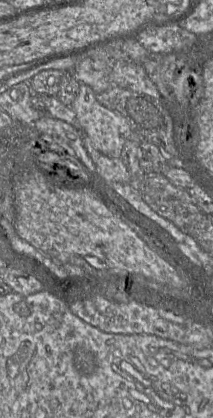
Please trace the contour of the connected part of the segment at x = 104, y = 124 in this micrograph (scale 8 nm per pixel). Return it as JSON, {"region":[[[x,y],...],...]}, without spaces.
{"region":[[[80,84],[72,108],[93,147],[105,156],[120,158],[132,133],[130,123],[118,112],[101,105],[95,92],[86,84]]]}

